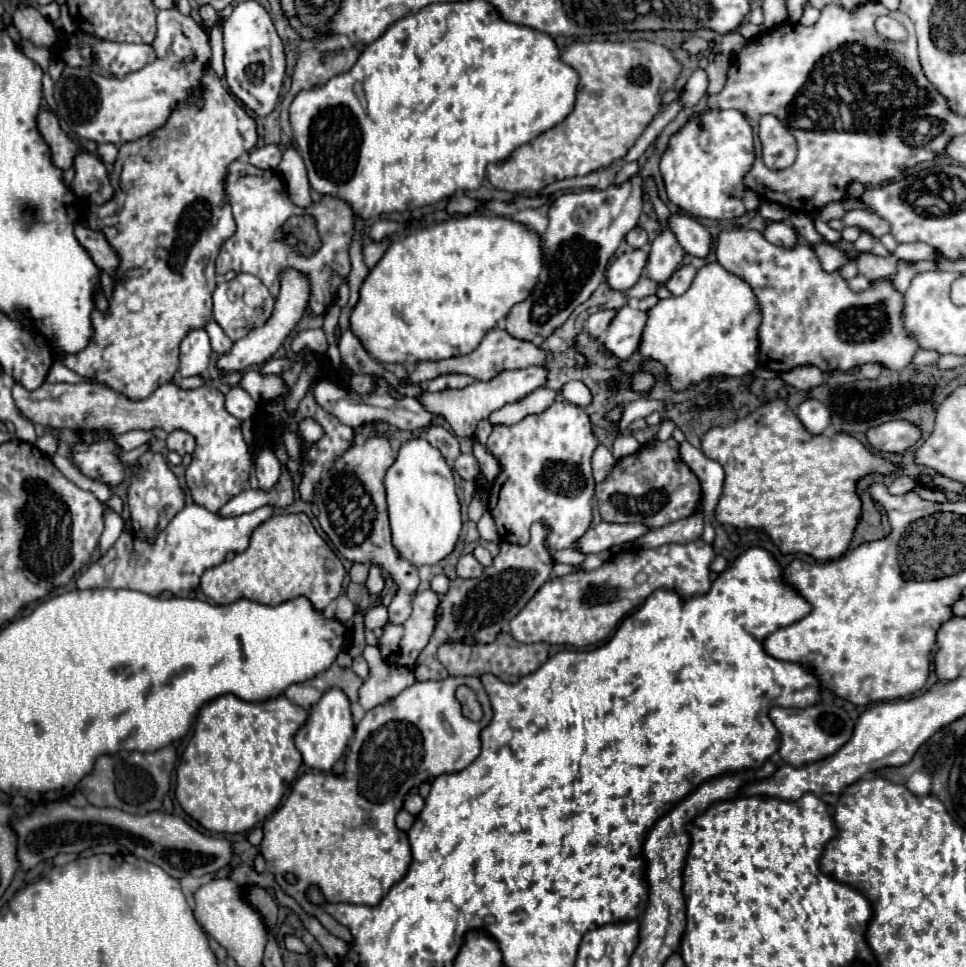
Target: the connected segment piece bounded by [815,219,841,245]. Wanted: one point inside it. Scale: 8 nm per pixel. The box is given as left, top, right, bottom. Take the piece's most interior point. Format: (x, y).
(830, 235)

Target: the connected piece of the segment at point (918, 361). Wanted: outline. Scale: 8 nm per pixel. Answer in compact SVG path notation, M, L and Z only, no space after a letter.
M917 351L915 357L913 357L913 365L919 365L919 367L927 367L927 365L933 365L937 361L937 353L935 351Z

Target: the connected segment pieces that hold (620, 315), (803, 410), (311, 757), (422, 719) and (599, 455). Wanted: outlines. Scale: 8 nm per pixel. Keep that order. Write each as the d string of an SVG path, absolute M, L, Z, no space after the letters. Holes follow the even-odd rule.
M629 305L621 307L617 311L617 315L613 317L613 321L607 329L607 337L603 341L603 347L607 349L607 353L615 355L621 361L629 359L639 347L645 321L647 321L645 311L633 309Z
M805 399L797 409L797 417L809 433L821 433L831 423L829 409L817 399Z
M331 687L309 709L309 717L307 717L305 725L295 735L295 745L301 751L303 761L305 761L307 767L311 767L311 769L317 767L321 771L331 773L333 765L341 759L341 753L345 751L347 741L349 741L351 735L353 735L353 717L351 717L349 699L341 689Z
M447 677L443 681L421 683L417 681L405 691L401 691L397 697L367 711L355 727L353 745L345 755L345 771L341 775L325 775L315 771L305 773L293 785L285 805L263 825L265 837L259 845L259 851L267 861L267 871L275 875L275 881L281 891L293 897L309 915L317 917L329 933L341 937L343 941L351 941L351 935L343 925L333 921L333 917L327 915L321 907L305 899L307 887L317 885L323 891L325 899L331 903L377 905L383 895L391 889L391 885L399 883L405 877L405 871L411 863L411 847L407 841L407 833L395 827L395 815L403 809L407 793L421 783L433 781L437 775L457 773L471 765L481 751L479 733L483 727L489 725L491 717L491 705L479 677ZM459 685L467 685L477 693L477 699L483 707L481 721L475 723L461 715L461 705L455 699L455 689ZM443 721L449 723L451 733L447 733ZM285 873L295 873L299 881L295 885L287 885L283 879Z
M599 445L593 453L593 479L597 483L605 481L609 477L609 471L613 469L613 463L615 463L615 459L613 459L611 451L607 447Z

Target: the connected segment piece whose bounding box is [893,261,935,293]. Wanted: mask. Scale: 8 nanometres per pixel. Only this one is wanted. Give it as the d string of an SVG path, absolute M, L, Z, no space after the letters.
M899 261L899 283L893 283L893 287L899 293L905 293L911 279L921 271L931 271L935 269L935 261L925 261L925 263L907 263L907 261Z

